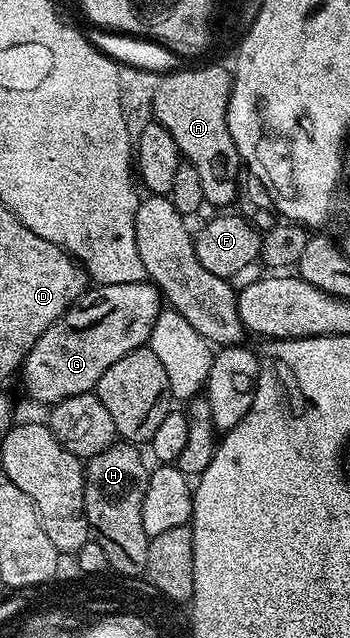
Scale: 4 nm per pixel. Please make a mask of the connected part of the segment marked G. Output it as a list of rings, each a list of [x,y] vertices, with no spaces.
[[[151,281],[118,285],[101,283],[93,286],[72,303],[70,309],[66,309],[66,313],[62,313],[62,317],[54,321],[54,325],[50,325],[50,329],[46,329],[46,333],[42,333],[42,337],[38,337],[38,341],[30,349],[22,368],[25,393],[36,403],[55,405],[75,395],[95,392],[102,373],[106,373],[106,369],[110,369],[114,361],[122,361],[126,353],[147,344],[161,310],[162,296]]]

